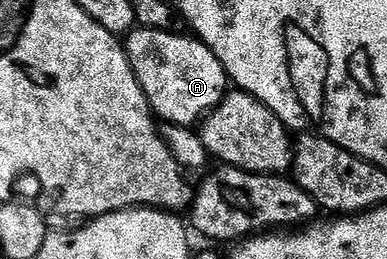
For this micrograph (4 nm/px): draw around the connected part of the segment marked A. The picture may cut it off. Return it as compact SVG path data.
M137 27L127 34L126 48L134 75L143 87L152 112L161 122L196 127L219 107L230 89L228 73L199 37Z

